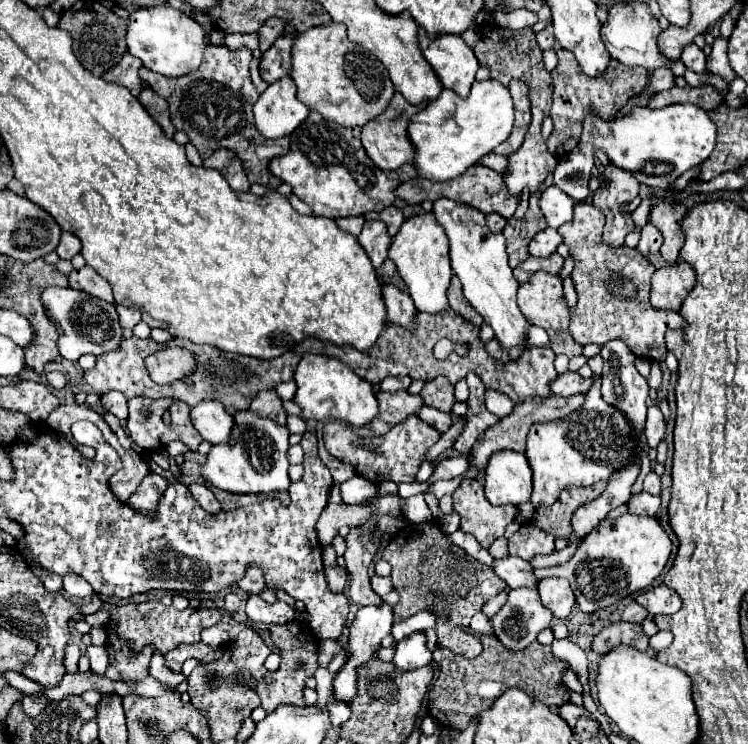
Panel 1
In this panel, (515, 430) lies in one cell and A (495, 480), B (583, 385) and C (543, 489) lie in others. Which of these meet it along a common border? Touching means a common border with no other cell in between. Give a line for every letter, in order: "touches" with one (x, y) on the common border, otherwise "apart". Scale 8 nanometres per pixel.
A: touches (499, 451)
B: touches (568, 396)
C: touches (551, 420)

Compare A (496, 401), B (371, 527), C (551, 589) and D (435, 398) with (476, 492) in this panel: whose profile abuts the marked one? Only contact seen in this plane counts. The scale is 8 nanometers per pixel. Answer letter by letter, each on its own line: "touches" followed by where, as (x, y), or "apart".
A: apart
B: apart
C: apart
D: apart

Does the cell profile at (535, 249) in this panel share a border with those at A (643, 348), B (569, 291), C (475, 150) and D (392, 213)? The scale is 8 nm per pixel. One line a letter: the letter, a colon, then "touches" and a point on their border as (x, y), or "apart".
A: touches (560, 235)
B: apart
C: apart
D: apart

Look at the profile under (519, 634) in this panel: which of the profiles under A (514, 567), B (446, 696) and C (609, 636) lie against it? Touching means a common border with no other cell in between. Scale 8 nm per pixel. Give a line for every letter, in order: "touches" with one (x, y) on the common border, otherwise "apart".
A: touches (523, 586)
B: touches (510, 648)
C: apart

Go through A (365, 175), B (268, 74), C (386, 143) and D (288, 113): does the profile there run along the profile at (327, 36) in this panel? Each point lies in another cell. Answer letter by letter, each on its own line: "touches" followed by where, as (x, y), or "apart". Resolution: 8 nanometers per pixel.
A: touches (331, 120)
B: touches (290, 56)
C: touches (381, 113)
D: touches (297, 95)

